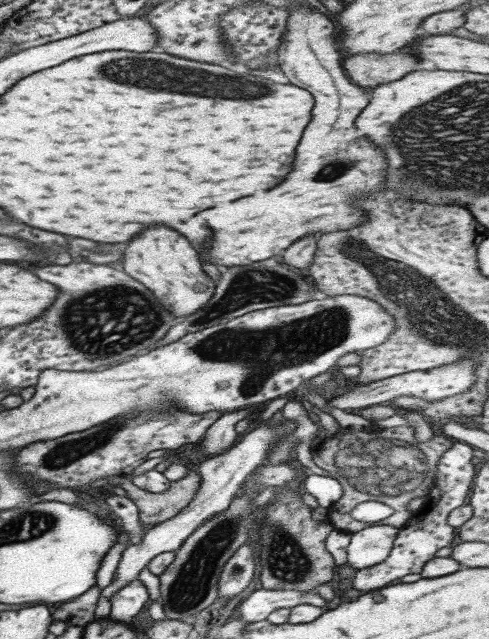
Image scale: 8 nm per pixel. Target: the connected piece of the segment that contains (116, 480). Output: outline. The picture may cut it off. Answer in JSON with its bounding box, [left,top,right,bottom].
[108,472,201,524]

